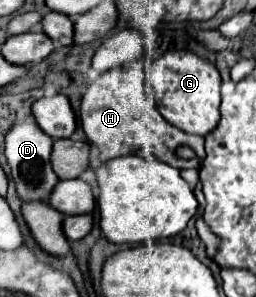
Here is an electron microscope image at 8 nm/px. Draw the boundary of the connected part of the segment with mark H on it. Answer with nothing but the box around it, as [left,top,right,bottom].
[81,61,205,171]

